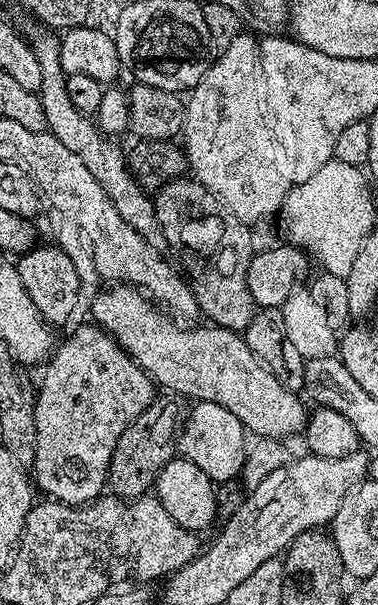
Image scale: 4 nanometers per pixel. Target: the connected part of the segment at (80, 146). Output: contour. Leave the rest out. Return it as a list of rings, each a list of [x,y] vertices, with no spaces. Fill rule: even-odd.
[[[33,22],[30,25],[29,29],[24,29],[23,35],[29,41],[31,50],[35,52],[35,58],[39,60],[39,71],[43,74],[39,95],[43,102],[43,114],[47,114],[47,131],[55,138],[59,138],[59,142],[63,142],[63,146],[67,146],[67,150],[71,150],[71,154],[79,154],[83,166],[87,166],[87,170],[91,170],[92,176],[95,177],[95,182],[99,182],[99,186],[103,186],[107,198],[111,198],[111,202],[115,206],[115,210],[119,210],[123,222],[131,225],[151,247],[158,250],[164,249],[166,247],[165,235],[161,233],[161,227],[157,221],[153,196],[141,187],[141,183],[133,175],[126,153],[124,151],[121,153],[109,141],[112,139],[102,132],[90,117],[75,110],[71,98],[67,95],[66,75],[59,62],[61,36],[54,29],[47,28],[43,24]]]

